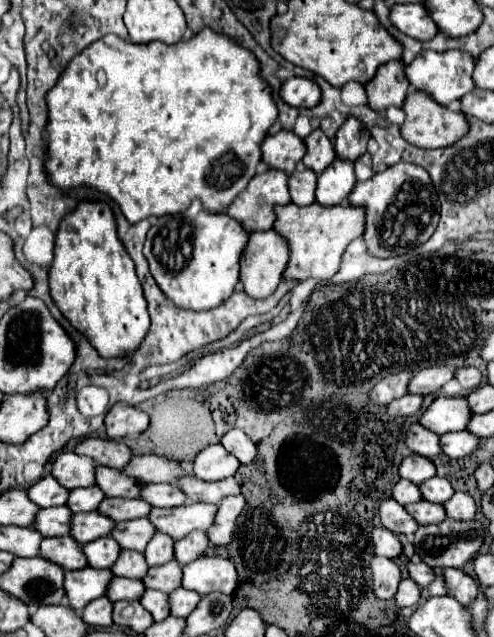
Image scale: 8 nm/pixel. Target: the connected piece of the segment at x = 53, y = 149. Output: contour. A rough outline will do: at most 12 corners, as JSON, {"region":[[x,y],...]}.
{"region":[[209,28],[109,34],[47,92],[45,172],[129,224],[225,212],[277,120]]}

